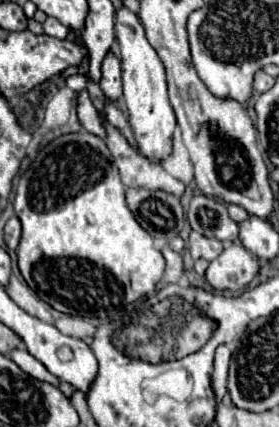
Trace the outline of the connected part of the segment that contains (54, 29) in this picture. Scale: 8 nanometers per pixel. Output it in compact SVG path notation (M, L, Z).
M47 18L43 22L43 30L47 36L55 36L55 38L67 38L67 34L69 34L69 28L63 26L57 18Z

